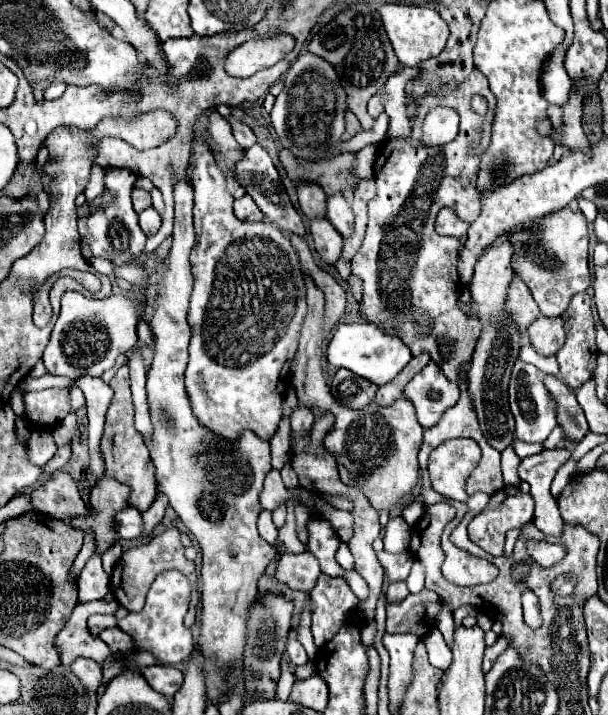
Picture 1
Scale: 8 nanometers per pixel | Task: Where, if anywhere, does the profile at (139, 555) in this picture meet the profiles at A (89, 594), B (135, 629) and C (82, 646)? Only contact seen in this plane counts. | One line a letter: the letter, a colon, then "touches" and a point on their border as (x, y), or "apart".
A: touches (109, 584)
B: touches (189, 594)
C: touches (115, 598)

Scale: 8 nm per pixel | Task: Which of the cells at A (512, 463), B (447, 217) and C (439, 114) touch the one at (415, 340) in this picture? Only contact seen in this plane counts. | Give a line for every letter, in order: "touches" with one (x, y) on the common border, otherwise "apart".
A: touches (501, 469)
B: touches (448, 235)
C: touches (458, 125)

